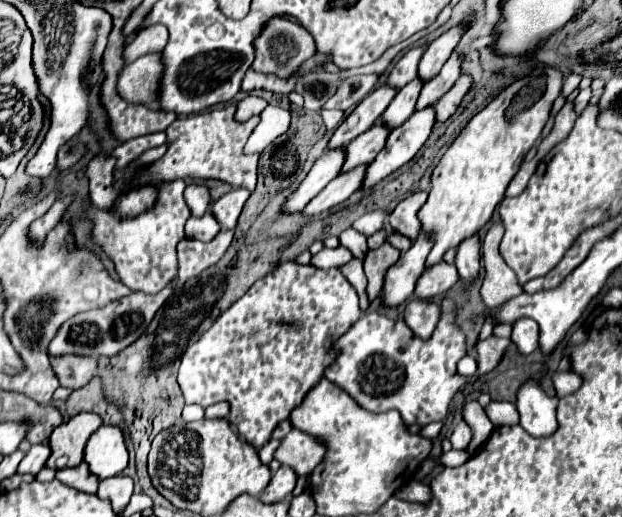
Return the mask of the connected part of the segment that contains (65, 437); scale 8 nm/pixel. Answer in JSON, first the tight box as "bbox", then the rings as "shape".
{"bbox":[47,413,101,467],"shape":[[[79,413],[69,421],[61,423],[49,439],[51,457],[47,459],[47,467],[75,467],[83,461],[83,449],[87,439],[101,427],[101,417],[95,413]]]}

